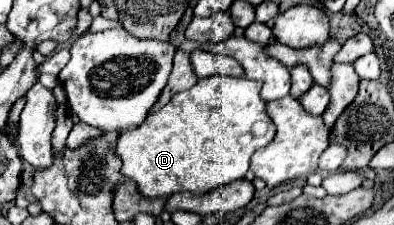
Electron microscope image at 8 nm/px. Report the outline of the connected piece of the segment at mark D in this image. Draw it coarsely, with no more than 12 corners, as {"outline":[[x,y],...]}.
{"outline":[[212,76],[118,138],[146,198],[244,178],[276,126],[262,84]]}

